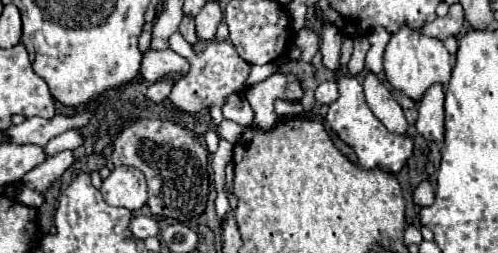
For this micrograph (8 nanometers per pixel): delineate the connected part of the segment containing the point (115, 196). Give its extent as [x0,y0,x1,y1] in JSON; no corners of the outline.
[101,166,147,210]

